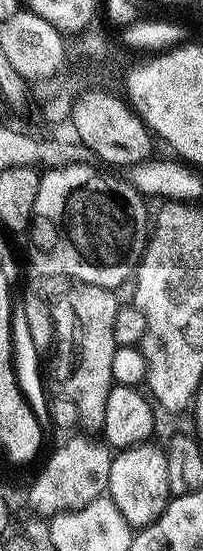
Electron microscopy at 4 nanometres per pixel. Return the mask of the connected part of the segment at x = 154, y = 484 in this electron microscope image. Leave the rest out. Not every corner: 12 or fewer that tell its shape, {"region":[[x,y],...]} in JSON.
{"region":[[117,450],[107,498],[133,529],[170,498],[163,450]]}

